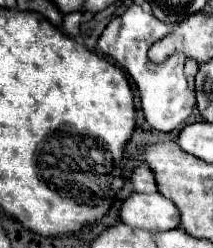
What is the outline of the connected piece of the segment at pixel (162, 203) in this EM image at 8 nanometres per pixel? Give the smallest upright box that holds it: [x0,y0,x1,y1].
[118,192,180,232]

